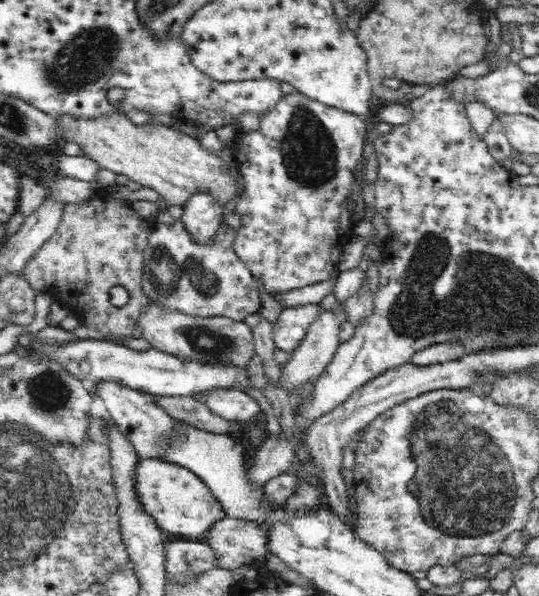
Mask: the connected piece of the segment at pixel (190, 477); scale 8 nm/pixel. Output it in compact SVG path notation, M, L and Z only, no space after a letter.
M158 457L139 461L137 490L145 510L156 523L165 532L180 535L182 539L205 540L210 530L226 517L224 506L196 472Z

